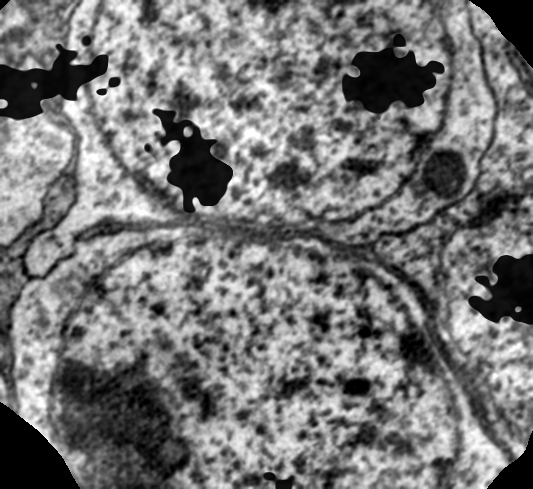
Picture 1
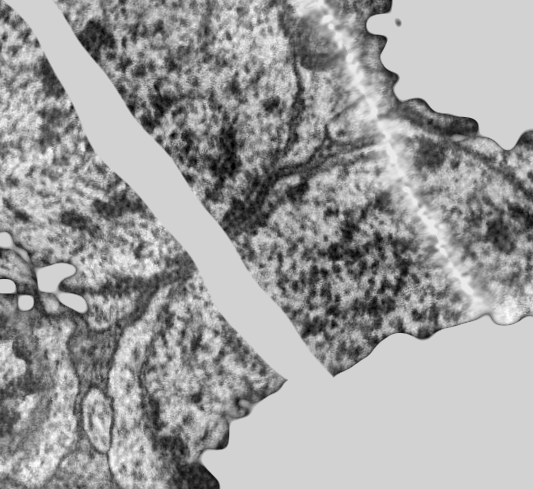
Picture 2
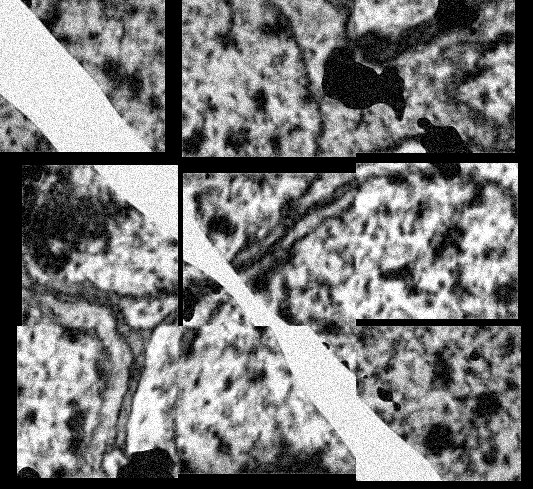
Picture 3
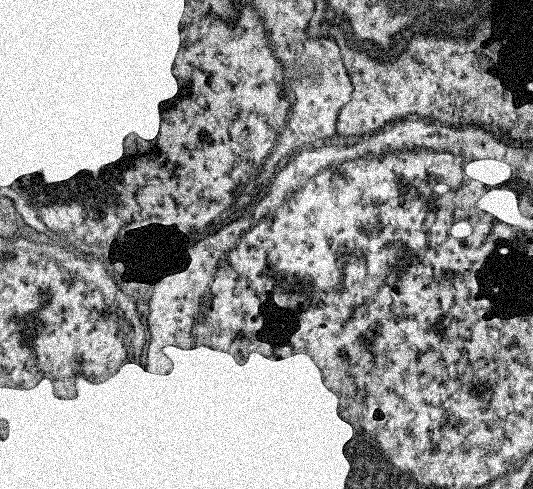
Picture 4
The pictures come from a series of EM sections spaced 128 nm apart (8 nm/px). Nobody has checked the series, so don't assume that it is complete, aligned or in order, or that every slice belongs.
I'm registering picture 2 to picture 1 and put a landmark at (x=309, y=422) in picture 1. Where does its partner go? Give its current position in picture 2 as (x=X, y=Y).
(x=424, y=303)

